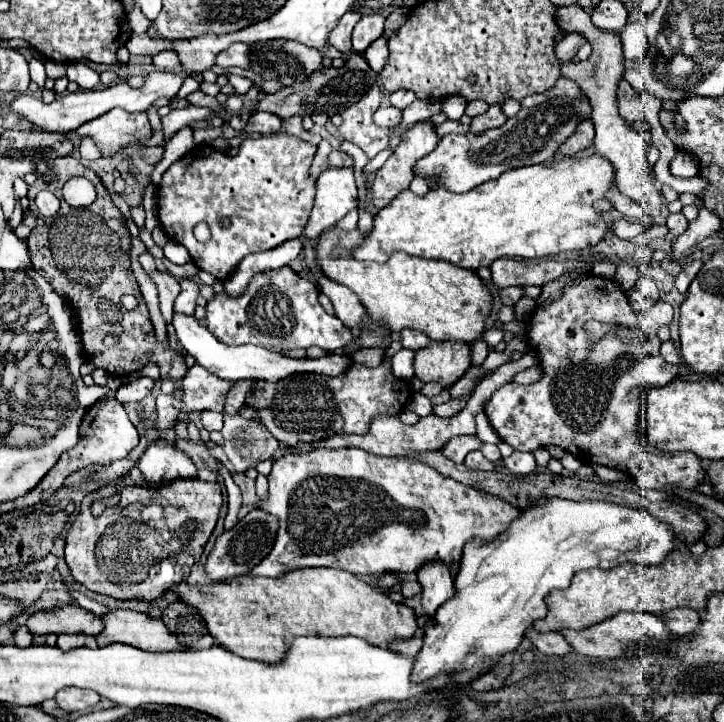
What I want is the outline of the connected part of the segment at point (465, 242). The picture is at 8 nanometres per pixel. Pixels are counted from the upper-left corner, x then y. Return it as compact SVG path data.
M595 154L585 160L549 160L535 166L523 166L487 184L479 184L465 194L447 192L445 188L429 190L423 198L415 196L411 190L405 190L389 206L381 208L373 216L373 228L365 240L353 250L355 260L375 260L385 262L393 252L403 250L407 254L419 254L423 258L445 260L467 270L479 270L491 266L497 258L545 258L557 256L561 252L575 252L597 244L609 232L609 226L603 222L601 214L593 208L593 202L605 198L607 188L615 180L615 168L603 156Z

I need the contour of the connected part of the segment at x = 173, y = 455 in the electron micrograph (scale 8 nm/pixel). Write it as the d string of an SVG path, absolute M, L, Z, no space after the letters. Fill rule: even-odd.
M165 438L155 440L139 458L137 468L143 472L151 486L159 486L163 482L171 482L177 478L195 478L197 468L193 466L191 458L181 452L175 444L167 442Z

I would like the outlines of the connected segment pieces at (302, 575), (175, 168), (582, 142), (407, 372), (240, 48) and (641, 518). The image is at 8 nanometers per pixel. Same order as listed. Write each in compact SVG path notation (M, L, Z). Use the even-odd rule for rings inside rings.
M303 568L295 572L287 572L281 578L251 578L239 576L233 582L215 582L211 586L191 586L187 582L177 586L177 596L187 604L199 608L199 614L207 622L209 634L227 650L241 658L263 660L267 664L275 664L275 660L283 660L283 652L287 652L287 644L297 636L357 636L367 640L369 644L377 644L387 648L391 640L407 640L417 632L417 620L413 608L405 604L397 604L389 600L389 596L381 590L375 590L371 584L359 580L351 572L335 570L335 568Z
M271 134L255 140L247 138L239 146L237 156L227 156L225 152L211 148L209 144L195 146L181 160L173 162L167 168L157 188L157 218L165 236L173 242L183 244L189 250L195 266L219 280L225 280L247 254L271 250L285 240L297 238L303 232L315 198L315 182L311 180L309 170L316 151L317 146L287 134ZM223 218L229 220L229 226L221 224ZM203 220L211 228L211 240L205 244L197 242L193 236L195 224Z
M587 118L587 120L583 120L583 124L579 124L579 128L575 128L575 132L559 146L559 150L561 150L563 154L577 154L579 150L587 148L587 146L593 142L593 136L595 136L593 124L591 124L591 120Z
M401 348L401 350L391 358L393 374L395 374L397 378L403 378L403 380L411 380L411 378L413 378L413 356L415 356L413 350Z
M231 44L225 52L221 52L217 56L217 64L223 66L223 68L229 68L229 66L239 66L243 70L249 70L251 68L251 62L249 62L249 46L247 44Z
M539 500L539 504L533 504L531 508L525 508L519 512L519 516L509 524L507 532L499 534L495 540L491 540L491 544L483 544L483 540L471 540L471 544L467 544L467 548L463 548L463 556L459 562L459 572L455 576L455 596L451 600L447 600L447 604L439 606L439 612L435 612L435 616L431 620L427 620L425 628L423 628L423 648L415 658L413 664L413 682L415 684L423 684L423 680L433 680L435 676L441 676L443 672L459 672L459 668L471 668L471 664L479 664L479 660L499 660L499 656L505 656L507 652L515 652L525 636L525 630L539 620L543 614L547 614L547 606L545 606L545 596L551 590L561 590L567 588L567 584L571 584L571 578L575 576L577 570L587 570L587 568L601 568L601 570L609 570L609 568L617 568L621 564L627 562L637 562L637 564L659 564L667 558L669 552L673 552L677 546L681 544L681 538L675 534L675 530L661 522L659 518L651 516L647 510L637 510L637 508L627 508L621 504L607 504L607 502L599 502L599 500Z

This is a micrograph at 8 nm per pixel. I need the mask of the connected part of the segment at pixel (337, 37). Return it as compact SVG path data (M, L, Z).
M353 10L351 12L345 12L341 16L339 24L331 30L329 44L335 46L339 52L349 54L349 50L351 50L351 32L353 32L357 20L361 20L361 14L359 12L353 12Z

